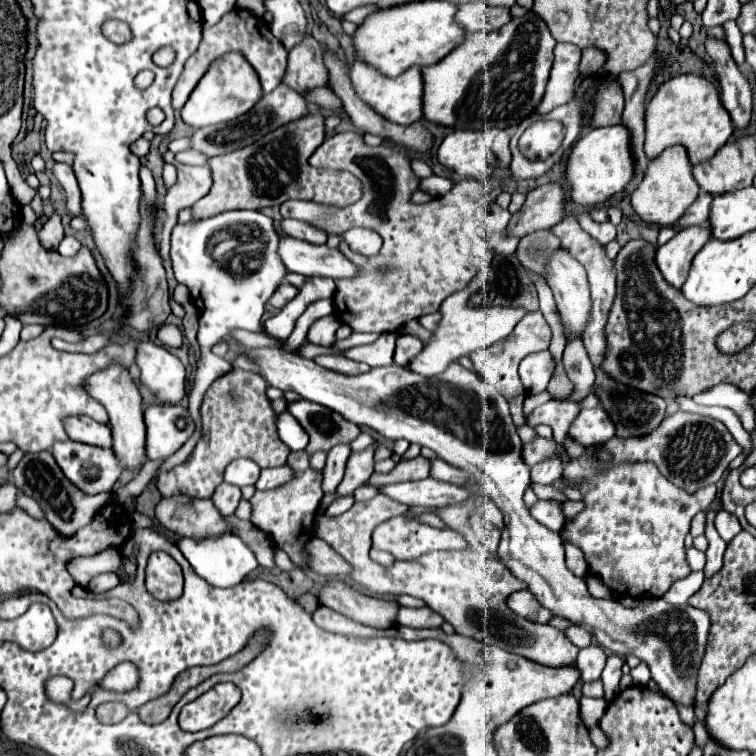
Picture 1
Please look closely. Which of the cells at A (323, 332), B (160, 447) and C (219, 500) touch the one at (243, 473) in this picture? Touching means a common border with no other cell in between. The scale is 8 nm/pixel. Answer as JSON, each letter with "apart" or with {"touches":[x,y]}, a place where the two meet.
{"A":"apart","B":"apart","C":{"touches":[232,484]}}

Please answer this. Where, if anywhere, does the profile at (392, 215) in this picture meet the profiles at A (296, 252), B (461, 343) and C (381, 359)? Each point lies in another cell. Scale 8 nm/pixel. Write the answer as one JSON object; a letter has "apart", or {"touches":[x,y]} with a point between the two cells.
{"A":{"touches":[351,264]},"B":{"touches":[456,291]},"C":{"touches":[389,332]}}

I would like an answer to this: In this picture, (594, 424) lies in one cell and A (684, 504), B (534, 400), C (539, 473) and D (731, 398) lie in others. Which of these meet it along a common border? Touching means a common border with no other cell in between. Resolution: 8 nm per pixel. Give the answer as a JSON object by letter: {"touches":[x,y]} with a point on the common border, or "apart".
{"A":{"touches":[594,444]},"B":"apart","C":"apart","D":"apart"}

